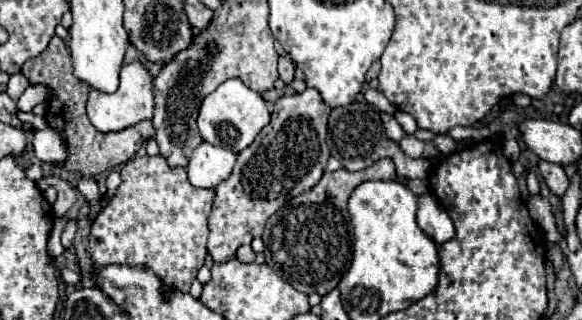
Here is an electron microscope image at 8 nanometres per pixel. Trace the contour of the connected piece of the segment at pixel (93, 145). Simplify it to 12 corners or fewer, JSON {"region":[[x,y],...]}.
{"region":[[57,36],[21,72],[53,92],[45,118],[67,142],[67,170],[101,174],[155,136],[151,120],[101,134],[91,88]]}

